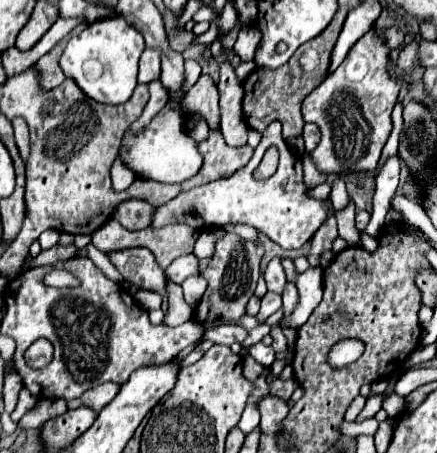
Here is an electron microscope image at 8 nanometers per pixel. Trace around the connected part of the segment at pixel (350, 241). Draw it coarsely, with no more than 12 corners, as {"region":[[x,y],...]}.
{"region":[[355,205],[335,213],[338,235],[348,246],[360,245]]}

